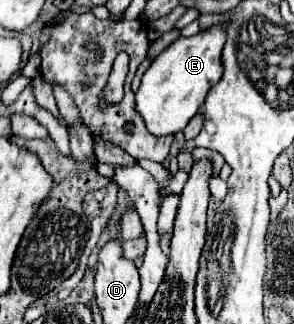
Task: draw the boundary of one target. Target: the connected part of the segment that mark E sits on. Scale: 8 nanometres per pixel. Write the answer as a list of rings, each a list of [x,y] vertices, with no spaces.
[[[224,21],[192,37],[178,37],[146,69],[142,85],[136,91],[136,111],[144,117],[146,127],[152,135],[178,133],[198,113],[210,87],[214,87],[220,81],[220,75],[224,73],[220,55],[228,35],[228,27],[230,21]]]

